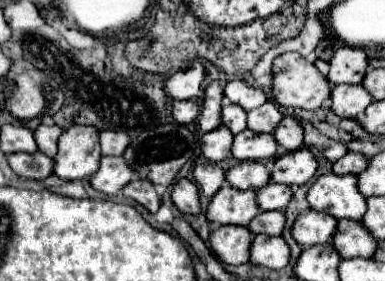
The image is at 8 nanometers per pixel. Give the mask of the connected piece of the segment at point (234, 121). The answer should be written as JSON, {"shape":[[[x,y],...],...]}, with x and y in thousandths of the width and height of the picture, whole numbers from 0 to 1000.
{"shape":[[[582,370],[577,377],[577,441],[603,477],[618,477],[618,470],[639,463],[639,391],[629,391],[613,370]]]}

